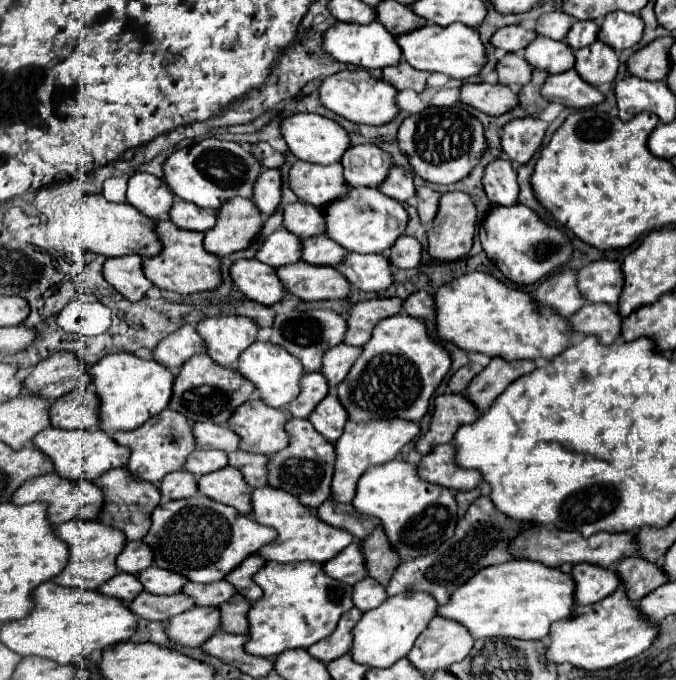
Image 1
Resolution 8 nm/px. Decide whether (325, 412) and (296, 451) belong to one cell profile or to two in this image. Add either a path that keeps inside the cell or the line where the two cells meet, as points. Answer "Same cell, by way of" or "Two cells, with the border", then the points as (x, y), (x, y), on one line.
Two cells, with the border (308, 418), (314, 429), (321, 433), (326, 441), (334, 444)

